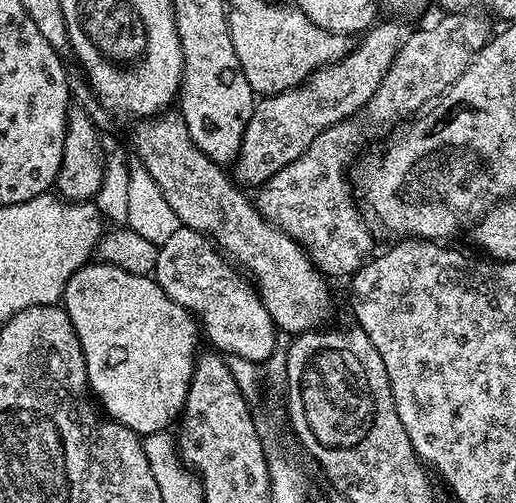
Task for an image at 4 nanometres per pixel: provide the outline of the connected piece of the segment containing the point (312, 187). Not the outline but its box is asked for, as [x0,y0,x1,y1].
[256,117,374,279]

